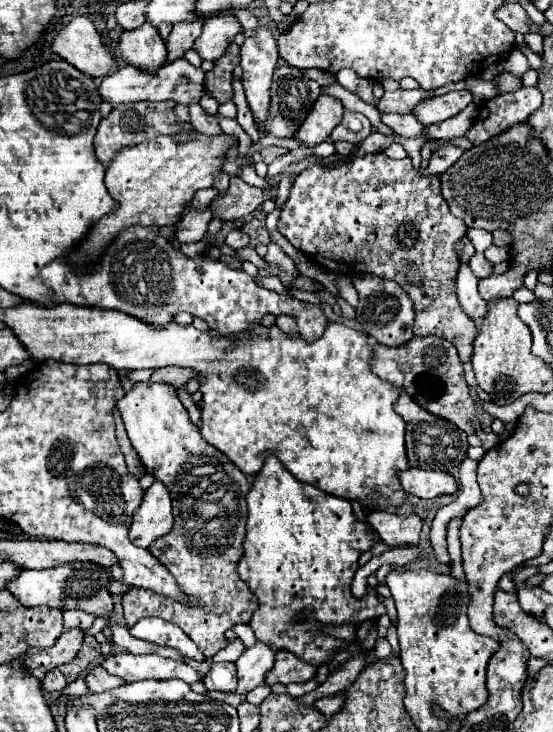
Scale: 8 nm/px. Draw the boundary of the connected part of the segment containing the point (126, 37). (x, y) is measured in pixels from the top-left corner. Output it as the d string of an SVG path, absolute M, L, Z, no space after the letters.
M144 22L132 32L122 32L120 54L128 64L134 64L146 72L154 72L166 62L166 44L156 26Z

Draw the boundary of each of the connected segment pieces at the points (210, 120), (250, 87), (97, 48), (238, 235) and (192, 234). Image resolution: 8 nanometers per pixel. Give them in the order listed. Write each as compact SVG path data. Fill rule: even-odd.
M190 104L190 118L192 118L192 124L194 124L196 132L206 134L206 136L218 136L218 134L222 134L218 118L206 114L200 108L200 104Z
M260 24L258 28L254 28L254 32L256 34L246 38L242 44L240 66L244 70L242 84L246 90L250 112L254 116L254 124L258 130L262 130L268 116L270 84L278 64L278 48L270 28L264 28L264 24Z
M84 16L74 18L60 34L56 34L52 50L92 78L104 78L114 66L112 54L102 44L98 30Z
M232 230L232 232L226 236L226 244L228 244L230 248L234 248L234 250L248 246L248 242L250 242L250 236L248 236L246 232L242 232L242 230Z
M206 206L204 210L190 210L184 214L184 218L180 220L180 224L176 226L176 238L182 244L190 244L190 242L198 242L206 236L208 230L208 222L212 220L212 206Z

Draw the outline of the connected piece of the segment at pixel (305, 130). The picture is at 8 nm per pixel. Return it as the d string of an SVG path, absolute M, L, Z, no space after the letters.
M322 94L312 106L312 112L308 112L304 124L300 124L300 132L296 132L296 140L302 142L304 146L316 146L328 140L330 132L340 124L342 114L344 114L342 102L338 98Z

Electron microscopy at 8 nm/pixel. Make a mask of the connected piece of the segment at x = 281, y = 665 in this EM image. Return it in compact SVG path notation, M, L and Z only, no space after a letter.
M278 652L272 672L268 672L268 676L264 676L264 684L272 686L276 682L280 682L280 684L306 682L306 680L312 680L314 674L316 674L316 666L304 664L300 658L296 658L290 652Z

